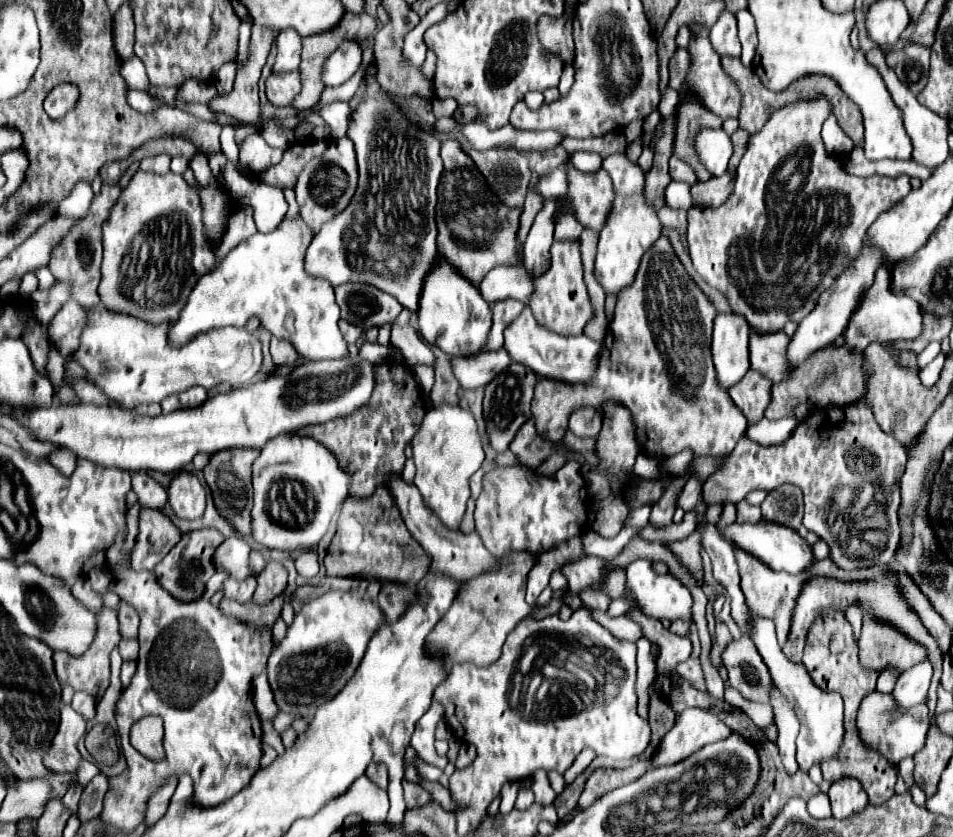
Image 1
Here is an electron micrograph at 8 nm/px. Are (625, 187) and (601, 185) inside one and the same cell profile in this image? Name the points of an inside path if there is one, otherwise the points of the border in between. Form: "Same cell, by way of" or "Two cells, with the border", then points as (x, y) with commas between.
Two cells, with the border (599, 232), (604, 229), (605, 222), (607, 222), (608, 215), (612, 212), (613, 202), (616, 198), (612, 178), (602, 168)

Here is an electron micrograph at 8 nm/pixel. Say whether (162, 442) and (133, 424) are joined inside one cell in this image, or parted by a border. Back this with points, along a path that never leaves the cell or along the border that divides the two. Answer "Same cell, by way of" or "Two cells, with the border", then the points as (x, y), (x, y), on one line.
Same cell, by way of (148, 434)

